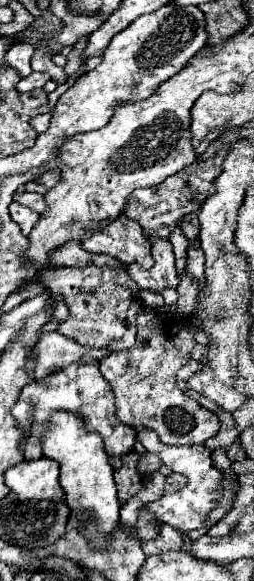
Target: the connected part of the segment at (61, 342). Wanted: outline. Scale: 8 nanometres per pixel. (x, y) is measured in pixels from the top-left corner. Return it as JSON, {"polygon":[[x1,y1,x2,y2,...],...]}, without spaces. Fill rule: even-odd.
{"polygon":[[44,332,28,360,28,368,34,370,36,380,42,380,72,362,100,362,108,354,110,352,106,348,82,346,70,338,64,338,60,332]]}

